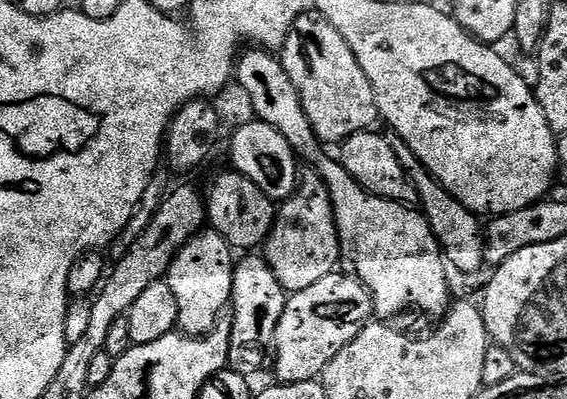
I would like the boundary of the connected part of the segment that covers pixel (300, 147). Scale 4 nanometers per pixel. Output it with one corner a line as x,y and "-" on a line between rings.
249,48
242,58
238,57
235,62
235,82
241,85
249,106
254,110
256,121
271,124
291,144
298,159
302,163
310,162
312,169
323,180
323,184
329,193
329,199
335,212
335,224
337,235
341,241
341,253
346,259
353,261
352,273
360,282
365,285
367,292
373,297
373,308
376,317
381,320
393,320
396,314
404,310
422,310
430,314
433,320
440,320
445,317
451,305
447,272
445,271
446,261
440,253
437,244
437,237
431,232
429,221
425,219
420,209
403,202
392,202
386,198
380,198
367,191
341,167
336,157
328,158
325,155
326,147
315,136
315,128
311,128
311,120
307,120
307,112
303,112
303,104
299,100
299,92
295,84
291,84
291,76
283,68
280,57
276,53
264,48

